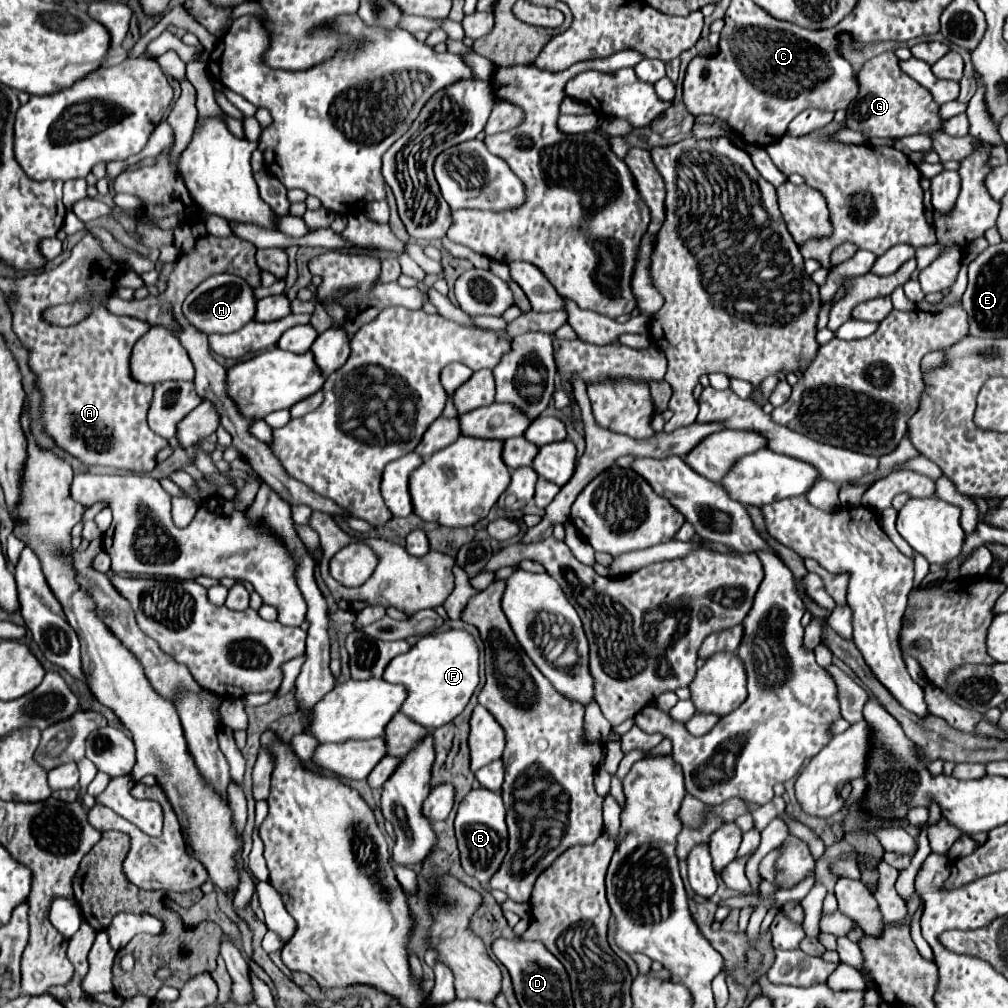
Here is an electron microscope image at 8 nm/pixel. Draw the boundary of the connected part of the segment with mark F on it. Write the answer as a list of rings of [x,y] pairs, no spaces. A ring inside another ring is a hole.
[[[436,631],[424,635],[408,653],[394,657],[382,677],[388,683],[406,687],[408,697],[400,713],[426,729],[436,729],[452,721],[468,705],[478,685],[478,647],[466,631]]]

